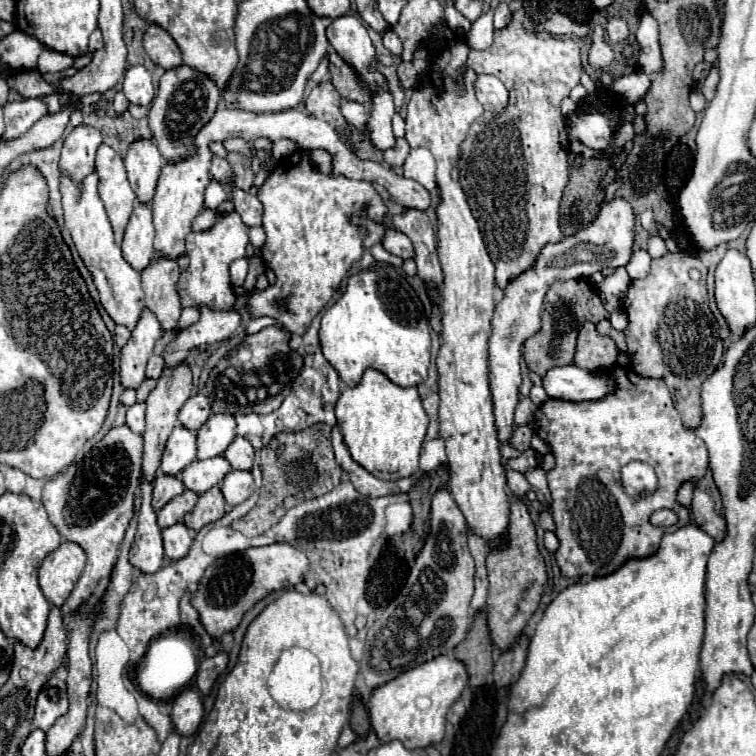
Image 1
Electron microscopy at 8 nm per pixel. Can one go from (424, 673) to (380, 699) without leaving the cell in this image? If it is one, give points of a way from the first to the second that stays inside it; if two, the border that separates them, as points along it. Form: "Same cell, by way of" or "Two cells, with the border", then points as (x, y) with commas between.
Same cell, by way of (401, 680)

